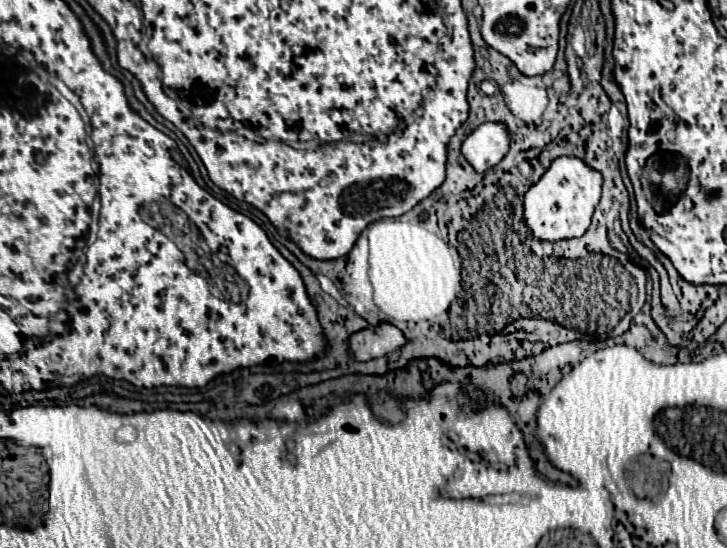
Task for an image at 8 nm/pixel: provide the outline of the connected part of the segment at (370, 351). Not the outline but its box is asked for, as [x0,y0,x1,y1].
[349,323,405,361]

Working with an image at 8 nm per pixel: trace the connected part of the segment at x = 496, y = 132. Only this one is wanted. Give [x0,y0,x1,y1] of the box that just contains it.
[461,123,511,173]

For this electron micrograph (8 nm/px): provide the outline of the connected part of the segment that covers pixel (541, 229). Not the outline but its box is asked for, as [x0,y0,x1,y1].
[525,159,602,241]

